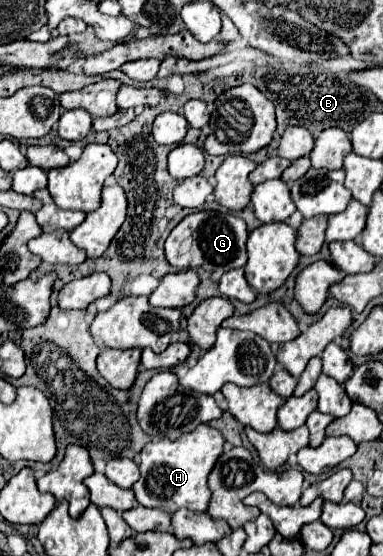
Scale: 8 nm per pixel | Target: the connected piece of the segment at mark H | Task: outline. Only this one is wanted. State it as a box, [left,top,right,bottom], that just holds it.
[133,423,223,513]

